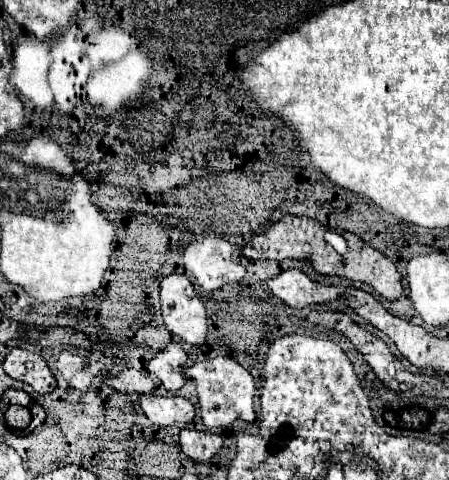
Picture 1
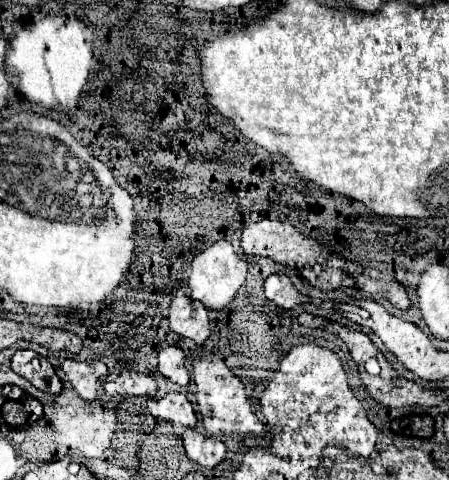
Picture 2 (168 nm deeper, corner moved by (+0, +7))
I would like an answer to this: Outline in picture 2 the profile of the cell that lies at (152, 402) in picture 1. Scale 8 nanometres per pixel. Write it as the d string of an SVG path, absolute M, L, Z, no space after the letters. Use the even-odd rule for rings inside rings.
M173 392L161 400L149 400L147 404L149 404L149 412L159 420L177 422L187 428L195 428L197 424L197 416L193 412L191 402L185 398L185 394Z

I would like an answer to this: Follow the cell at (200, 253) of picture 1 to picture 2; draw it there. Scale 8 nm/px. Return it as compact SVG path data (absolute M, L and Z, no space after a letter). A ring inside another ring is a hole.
M219 240L213 246L199 252L191 264L191 276L189 276L191 298L205 304L205 308L209 310L227 310L237 290L243 286L245 276L247 276L247 262L235 254L233 246L227 240Z

